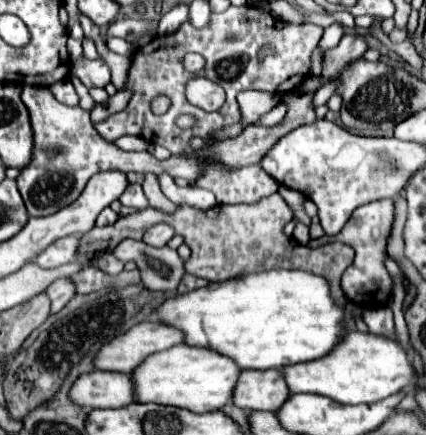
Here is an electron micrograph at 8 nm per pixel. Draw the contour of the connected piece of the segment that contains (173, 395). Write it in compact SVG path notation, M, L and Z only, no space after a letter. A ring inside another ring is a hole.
M174 345L172 349L146 357L146 361L142 361L142 365L138 365L138 369L130 373L130 377L134 377L132 385L136 403L162 403L194 413L206 413L230 403L230 393L234 389L238 373L240 369L238 365L234 365L234 361L220 357L212 349Z

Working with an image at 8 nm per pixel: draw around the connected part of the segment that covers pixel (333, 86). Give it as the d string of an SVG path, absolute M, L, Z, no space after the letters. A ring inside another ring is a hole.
M336 79L336 81L332 81L332 83L326 83L324 87L320 87L320 89L316 91L314 105L316 105L316 107L318 107L318 105L324 105L324 103L332 97L332 93L336 93L338 87L340 87L340 79Z

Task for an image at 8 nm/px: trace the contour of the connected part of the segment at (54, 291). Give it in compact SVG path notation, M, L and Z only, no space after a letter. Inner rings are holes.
M62 277L62 279L56 279L54 283L50 283L46 293L52 301L52 313L58 313L76 295L76 285L70 277Z

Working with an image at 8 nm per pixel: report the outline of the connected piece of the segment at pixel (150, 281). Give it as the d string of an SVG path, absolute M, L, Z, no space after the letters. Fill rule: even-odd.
M124 239L112 253L124 263L134 261L138 265L138 271L140 271L144 287L152 289L152 291L174 291L178 287L180 277L184 275L184 261L170 247L156 249L156 247L150 247L150 245L142 243L142 241L136 241L136 239Z

